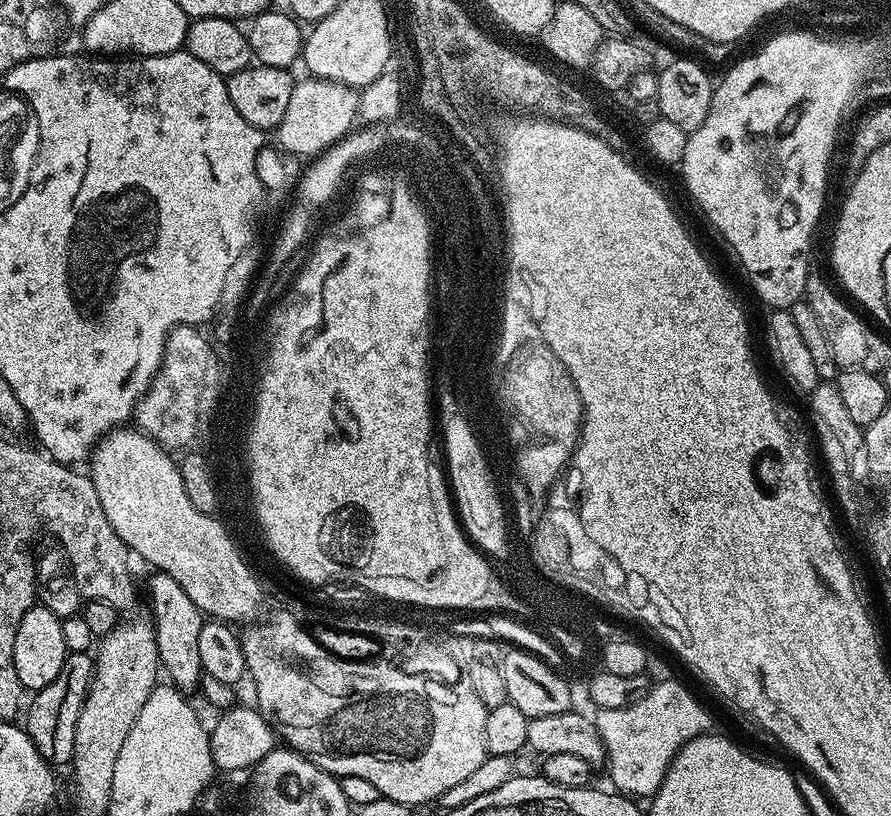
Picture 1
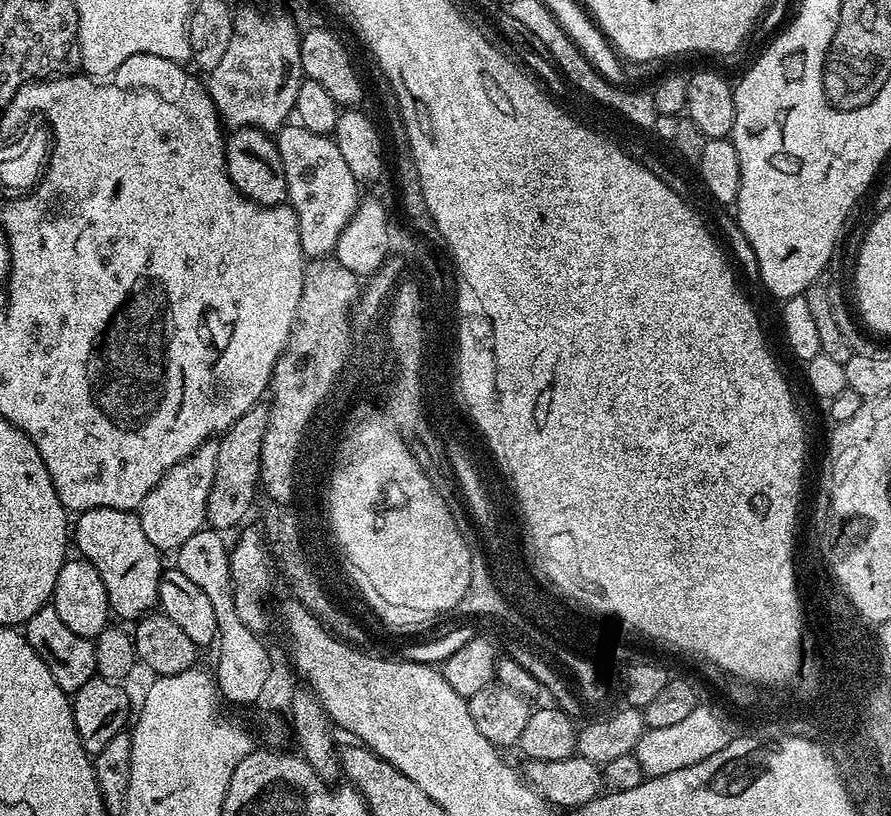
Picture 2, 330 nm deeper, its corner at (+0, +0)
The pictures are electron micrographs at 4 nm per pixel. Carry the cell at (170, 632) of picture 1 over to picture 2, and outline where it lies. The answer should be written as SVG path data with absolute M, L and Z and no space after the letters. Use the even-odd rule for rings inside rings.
M91 508L79 513L74 520L74 546L80 550L79 555L88 560L102 574L102 583L106 585L108 607L124 620L135 622L141 616L147 616L157 607L160 598L160 574L162 571L162 554L146 538L142 522L135 511L123 512L117 508Z

